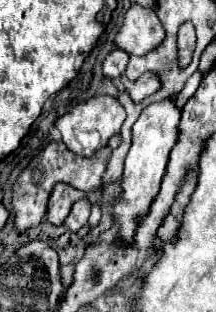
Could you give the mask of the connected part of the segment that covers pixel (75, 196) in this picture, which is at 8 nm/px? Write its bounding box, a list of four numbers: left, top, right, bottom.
[47,184,85,226]

